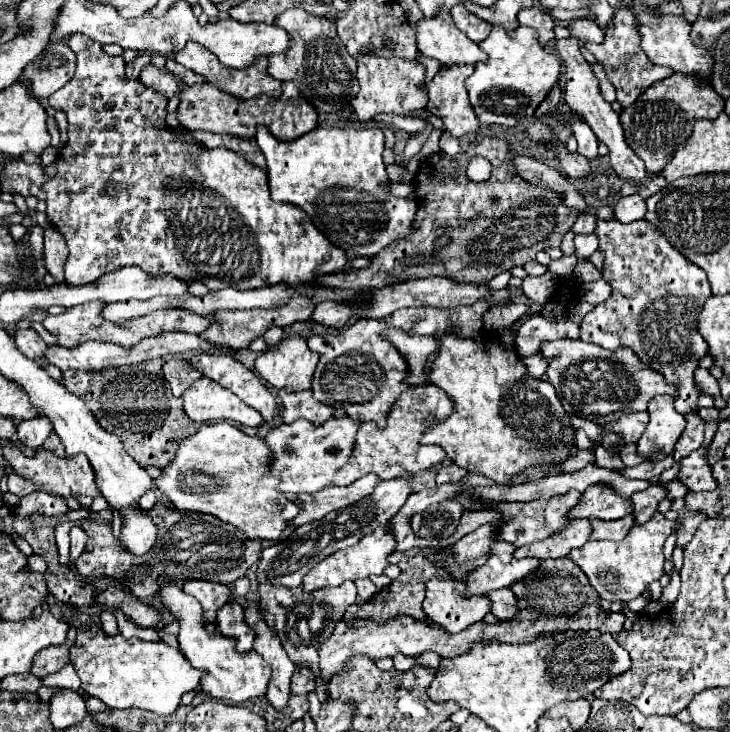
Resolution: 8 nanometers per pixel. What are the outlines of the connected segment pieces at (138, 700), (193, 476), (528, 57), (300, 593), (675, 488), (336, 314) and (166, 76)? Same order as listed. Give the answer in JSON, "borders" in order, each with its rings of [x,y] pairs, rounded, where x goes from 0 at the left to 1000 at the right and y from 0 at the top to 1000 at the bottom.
{"borders":[[[[111,854],[105,859],[105,876],[95,887],[95,903],[111,928],[111,941],[119,949],[136,952],[152,969],[182,969],[182,966],[188,966],[196,971],[207,971],[212,977],[234,977],[245,966],[248,949],[253,944],[270,941],[273,928],[275,928],[275,917],[264,914],[256,906],[256,900],[251,900],[251,892],[242,884],[232,884],[223,876],[201,878],[193,873],[171,873],[166,867],[147,870],[141,862],[136,862],[130,867],[127,854]]],[[[316,578],[275,583],[264,597],[248,600],[240,627],[223,638],[212,665],[229,687],[248,701],[281,701],[333,725],[341,736],[379,739],[393,723],[393,712],[410,698],[410,690],[379,671],[379,654],[366,638],[371,616],[358,597],[341,597]]],[[[675,37],[675,42],[656,59],[670,75],[664,86],[651,86],[648,102],[637,111],[645,146],[662,171],[705,173],[711,163],[727,160],[736,143],[749,133],[758,113],[766,108],[768,81],[749,72],[733,53],[725,37],[708,37],[703,45]]],[[[473,794],[467,802],[459,802],[459,805],[434,805],[429,810],[418,810],[412,802],[393,805],[393,802],[377,802],[368,796],[355,799],[355,832],[363,843],[363,848],[368,851],[368,857],[377,857],[379,865],[390,865],[388,884],[390,884],[396,900],[401,906],[421,906],[421,911],[426,911],[426,917],[432,917],[432,922],[437,922],[434,889],[410,887],[404,878],[418,878],[418,876],[442,878],[442,873],[448,873],[448,867],[453,867],[453,857],[464,848],[464,843],[470,843],[473,832],[481,824],[486,824],[486,816],[489,816],[489,805],[486,805],[484,794]]],[[[914,657],[914,660],[905,660],[905,663],[911,663],[911,668],[914,668],[914,682],[936,682],[944,671],[941,671],[941,665],[936,665],[936,660],[930,660],[930,657]]],[[[442,411],[437,414],[429,428],[426,436],[432,441],[448,444],[448,447],[459,447],[459,449],[470,449],[473,439],[481,436],[481,419],[475,419],[473,414],[459,414],[459,411]]],[[[207,86],[201,92],[196,92],[190,111],[212,124],[223,124],[229,133],[237,133],[248,119],[248,111],[237,100],[232,100],[229,94],[215,94]]]]}

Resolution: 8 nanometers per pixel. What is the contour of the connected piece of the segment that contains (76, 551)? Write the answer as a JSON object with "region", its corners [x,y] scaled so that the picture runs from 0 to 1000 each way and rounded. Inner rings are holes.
{"region":[[[103,717],[97,725],[95,725],[95,734],[97,734],[97,764],[95,766],[105,766],[105,761],[114,755],[116,750],[116,739],[119,739],[119,731],[116,725]]]}

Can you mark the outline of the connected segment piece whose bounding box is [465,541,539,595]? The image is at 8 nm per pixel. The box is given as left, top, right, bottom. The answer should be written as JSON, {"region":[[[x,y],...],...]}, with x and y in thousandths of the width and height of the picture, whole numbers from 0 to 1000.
{"region":[[[689,739],[678,742],[678,747],[673,747],[673,758],[667,769],[648,777],[645,786],[640,788],[637,810],[664,813],[667,807],[697,802],[700,796],[716,791],[722,783],[738,775],[738,764],[722,761],[711,766],[703,761],[703,753],[705,747],[700,747],[697,742],[689,742]]]}

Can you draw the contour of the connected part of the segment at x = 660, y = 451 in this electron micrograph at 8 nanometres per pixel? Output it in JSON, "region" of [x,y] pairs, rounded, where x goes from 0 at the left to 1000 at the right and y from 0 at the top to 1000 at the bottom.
{"region":[[[903,540],[889,551],[889,581],[873,602],[873,619],[886,630],[905,630],[922,619],[927,600],[938,586],[938,570],[925,561],[919,540]]]}

